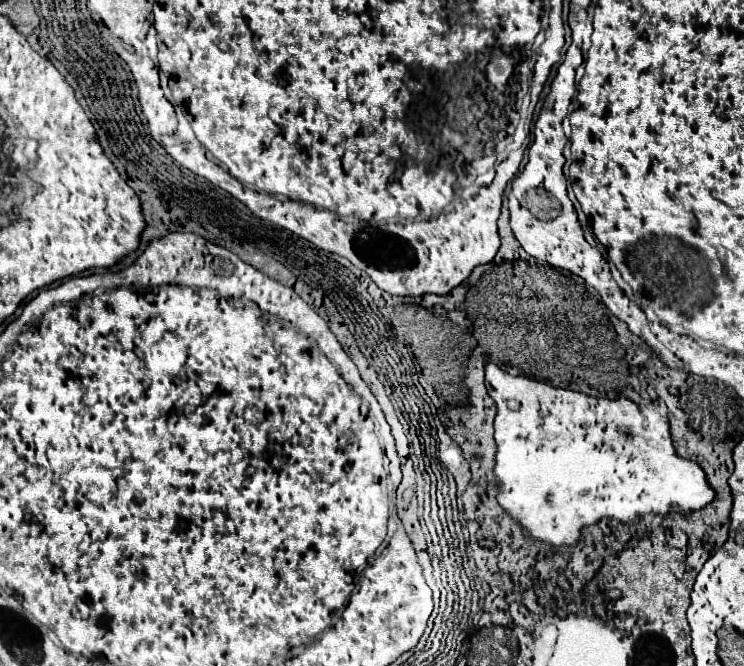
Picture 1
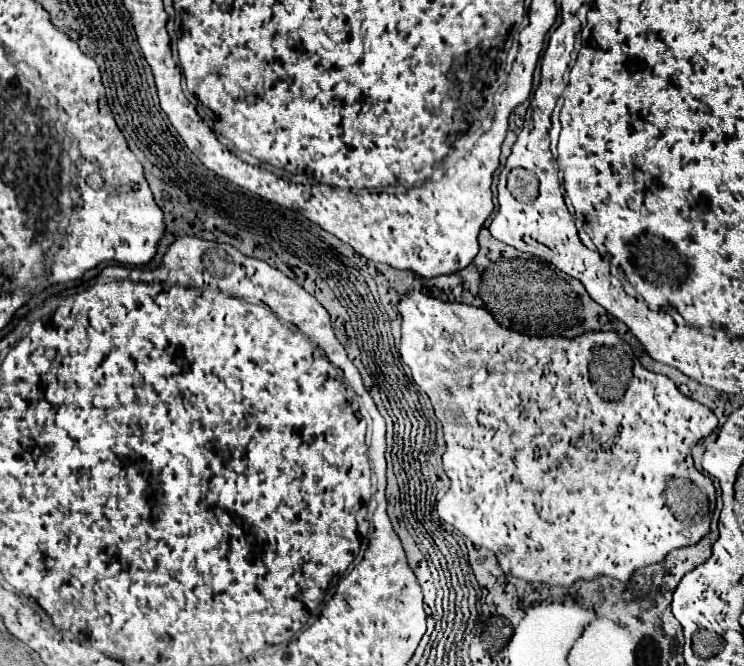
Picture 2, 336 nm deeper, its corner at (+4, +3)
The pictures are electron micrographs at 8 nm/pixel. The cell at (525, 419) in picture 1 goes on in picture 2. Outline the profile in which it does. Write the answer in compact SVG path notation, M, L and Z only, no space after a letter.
M407 291L405 295L401 295L397 309L401 313L401 345L399 345L401 359L405 365L409 365L415 383L429 395L435 415L443 425L443 439L445 439L443 469L451 479L451 487L437 503L437 515L443 523L453 525L463 537L471 539L475 545L491 549L503 573L525 579L529 583L537 581L537 583L563 585L563 587L571 587L575 581L593 581L595 577L601 575L627 583L637 569L659 563L673 549L693 545L707 535L715 507L703 507L703 503L707 503L707 495L711 495L711 491L715 489L709 487L711 479L695 469L691 459L691 447L699 439L711 435L711 431L717 427L717 417L711 409L707 409L699 401L683 395L675 387L675 383L665 375L651 373L635 381L631 375L633 349L621 337L609 339L609 349L595 349L599 347L599 343L607 347L607 331L587 331L573 339L561 335L543 335L537 337L537 341L533 341L529 335L523 335L509 327L501 327L485 307L475 307L457 301L449 303L423 295L419 291Z

